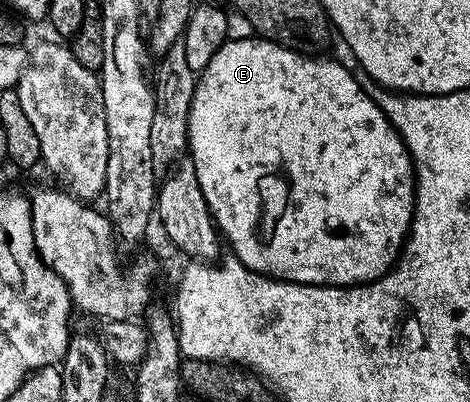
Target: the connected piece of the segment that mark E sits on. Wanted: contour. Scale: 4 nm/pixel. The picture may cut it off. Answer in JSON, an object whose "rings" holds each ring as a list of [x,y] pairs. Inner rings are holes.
{"rings":[[[251,36],[240,37],[237,41],[229,39],[224,42],[224,46],[216,52],[214,59],[210,59],[210,63],[204,69],[199,70],[196,78],[194,99],[190,103],[187,152],[194,163],[194,171],[198,175],[198,183],[202,187],[202,195],[206,195],[206,203],[212,213],[212,220],[215,221],[217,230],[226,238],[226,245],[232,248],[229,249],[231,256],[237,257],[247,269],[253,269],[255,273],[264,273],[267,277],[274,277],[278,281],[293,281],[303,285],[338,285],[341,287],[366,285],[370,281],[376,281],[396,264],[404,248],[408,230],[412,227],[412,209],[416,205],[416,171],[412,168],[412,156],[408,154],[408,149],[405,147],[403,139],[400,138],[400,134],[388,122],[383,111],[376,106],[374,99],[370,99],[370,95],[366,95],[366,91],[362,91],[362,87],[356,82],[356,73],[353,70],[348,70],[346,66],[339,65],[336,61],[319,61],[316,57],[303,57],[302,54],[288,49],[292,47],[281,43],[279,40],[259,41],[261,39],[259,36]]]}

